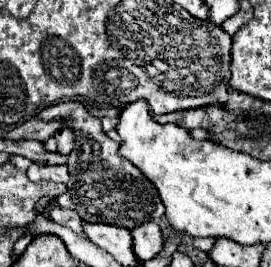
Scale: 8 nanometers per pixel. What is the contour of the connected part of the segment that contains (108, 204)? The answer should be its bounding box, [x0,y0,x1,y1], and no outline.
[37,100,165,228]

